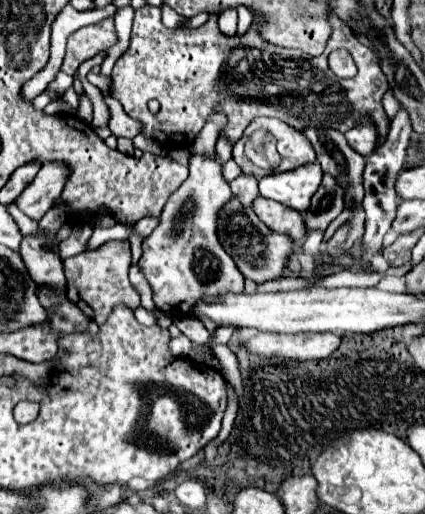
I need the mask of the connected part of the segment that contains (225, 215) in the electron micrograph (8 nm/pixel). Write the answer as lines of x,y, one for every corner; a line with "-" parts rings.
233,198
221,210
217,228
219,228
221,246
235,260
239,272
245,278
253,280
255,284
263,284
283,276
283,270
287,268
287,260
293,254
293,240
285,234
275,234
273,230
269,230
251,208
241,206
241,202

